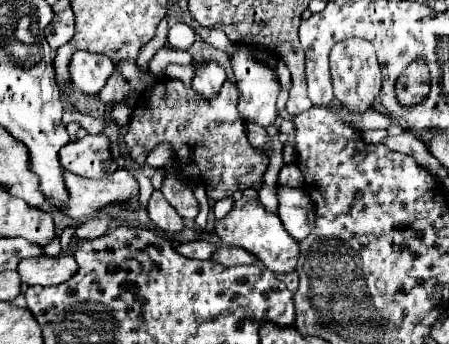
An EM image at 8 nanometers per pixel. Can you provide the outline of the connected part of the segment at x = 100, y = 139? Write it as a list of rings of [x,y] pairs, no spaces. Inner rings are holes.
[[[87,134],[77,142],[69,142],[61,148],[59,158],[65,170],[83,178],[107,178],[117,170],[105,134]]]

